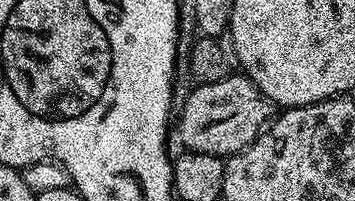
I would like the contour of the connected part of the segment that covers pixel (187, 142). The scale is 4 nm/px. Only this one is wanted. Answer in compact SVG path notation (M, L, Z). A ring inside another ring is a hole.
M229 74L222 78L222 82L210 82L209 84L196 84L193 92L184 100L184 106L179 107L178 120L180 116L180 140L183 147L190 152L201 152L211 156L227 158L235 152L241 152L248 148L259 138L261 132L268 127L274 116L274 105L266 99L254 86L254 82L243 74Z

